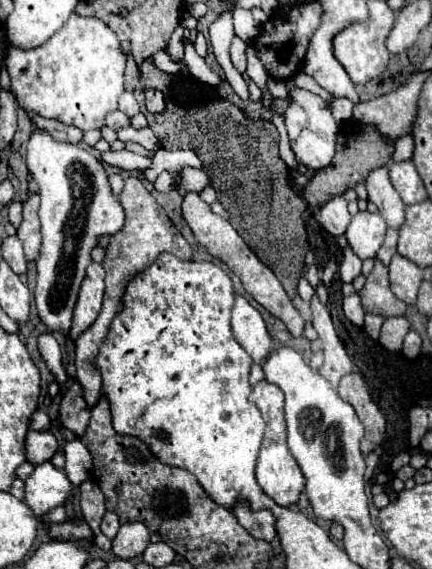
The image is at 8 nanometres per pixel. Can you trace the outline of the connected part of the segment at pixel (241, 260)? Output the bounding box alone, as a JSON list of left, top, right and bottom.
[183,193,305,337]

